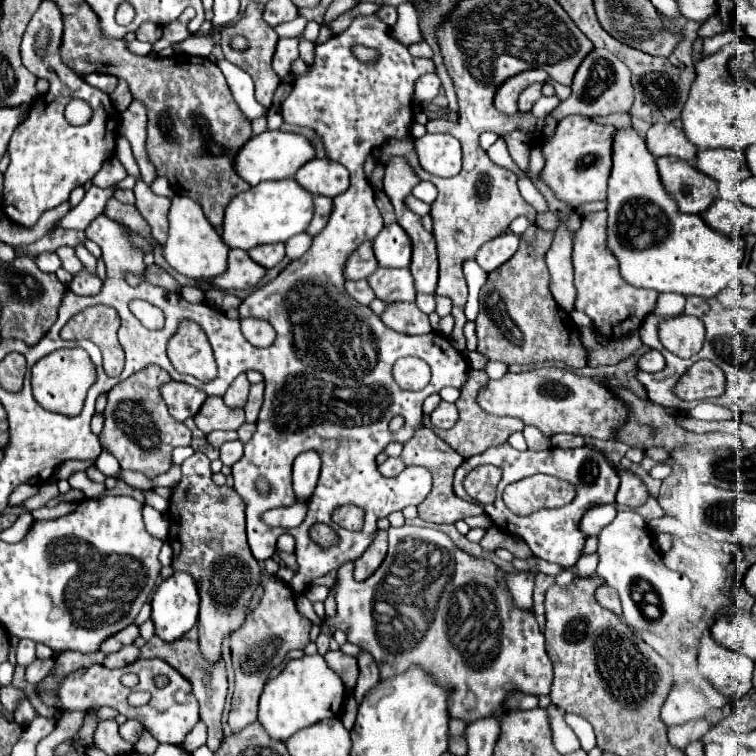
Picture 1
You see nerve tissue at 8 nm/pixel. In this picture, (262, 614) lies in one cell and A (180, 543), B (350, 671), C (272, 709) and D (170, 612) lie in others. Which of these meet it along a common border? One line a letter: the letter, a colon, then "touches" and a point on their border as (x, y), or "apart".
A: touches (240, 625)
B: apart
C: touches (259, 698)
D: apart

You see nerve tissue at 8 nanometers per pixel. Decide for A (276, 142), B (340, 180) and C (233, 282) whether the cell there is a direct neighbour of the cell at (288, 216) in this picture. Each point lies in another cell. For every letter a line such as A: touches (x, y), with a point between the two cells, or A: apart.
A: touches (272, 179)
B: touches (302, 187)
C: touches (238, 248)

